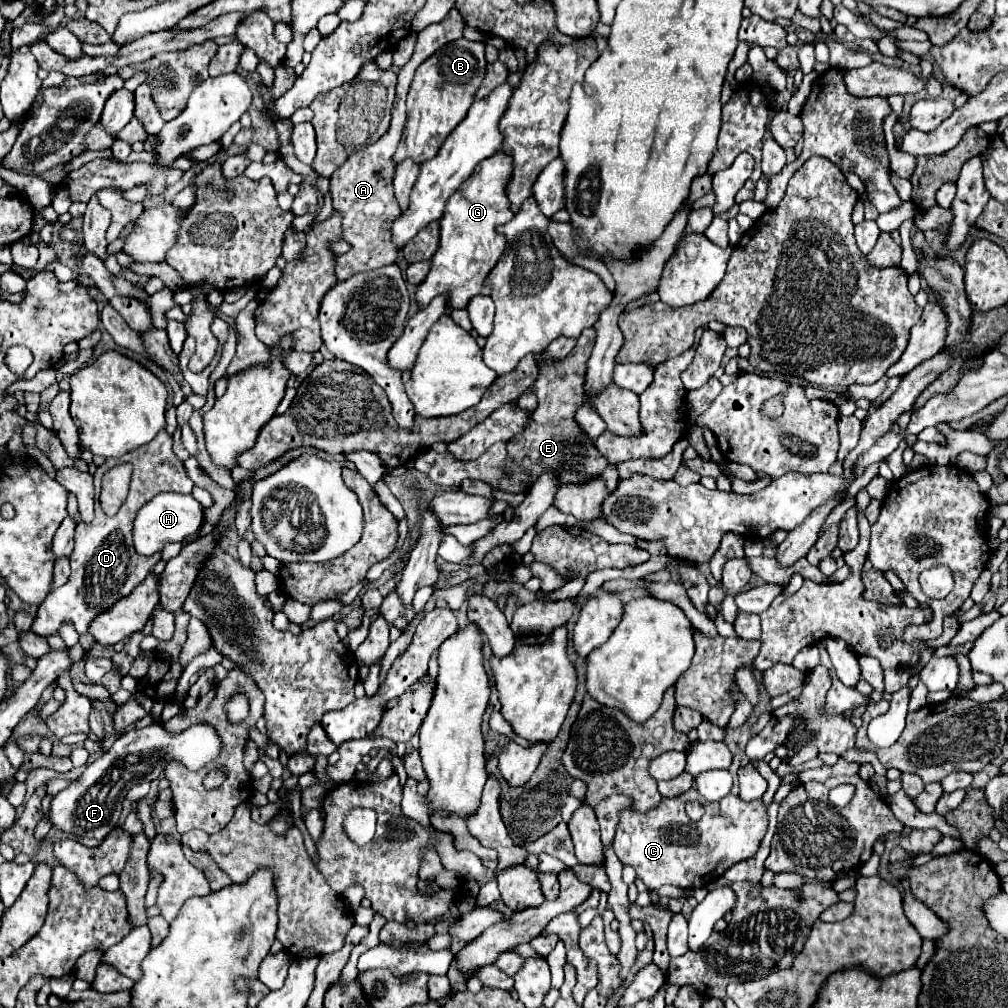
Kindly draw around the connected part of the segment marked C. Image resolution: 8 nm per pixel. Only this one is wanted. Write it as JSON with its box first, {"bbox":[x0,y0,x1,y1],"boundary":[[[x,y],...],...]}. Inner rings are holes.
{"bbox":[613,787,767,891],"boundary":[[[691,787],[679,797],[661,799],[661,803],[647,813],[639,813],[631,807],[623,809],[615,827],[613,851],[623,865],[631,865],[635,869],[635,877],[651,891],[663,885],[699,889],[719,879],[735,863],[753,857],[767,833],[767,823],[767,807],[761,799],[743,801],[729,793],[721,801],[709,803],[701,799],[697,789]],[[691,799],[701,801],[705,807],[705,815],[699,821],[691,821],[685,813],[685,803]]]}

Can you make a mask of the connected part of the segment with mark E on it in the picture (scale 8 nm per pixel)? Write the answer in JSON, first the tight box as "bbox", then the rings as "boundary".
{"bbox":[507,327,609,489],"boundary":[[[591,327],[583,331],[583,335],[577,339],[577,345],[563,361],[541,363],[541,373],[533,385],[533,393],[537,395],[539,405],[529,417],[529,421],[525,423],[521,437],[515,435],[511,441],[507,441],[509,459],[513,459],[521,471],[529,473],[525,481],[527,489],[537,481],[537,477],[543,471],[551,471],[563,485],[565,483],[579,485],[599,477],[609,465],[607,459],[597,451],[595,443],[587,437],[587,433],[583,433],[583,429],[575,421],[575,411],[585,401],[583,383],[585,383],[587,359],[591,355],[593,345],[595,345],[595,337]]]}

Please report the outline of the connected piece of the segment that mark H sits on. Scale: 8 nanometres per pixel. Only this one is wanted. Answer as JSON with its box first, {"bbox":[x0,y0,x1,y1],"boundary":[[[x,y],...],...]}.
{"bbox":[133,493,203,555],"boundary":[[[161,493],[159,497],[145,503],[133,521],[133,547],[139,555],[153,555],[161,551],[167,543],[181,543],[187,535],[195,533],[203,521],[203,507],[193,499],[193,495]]]}

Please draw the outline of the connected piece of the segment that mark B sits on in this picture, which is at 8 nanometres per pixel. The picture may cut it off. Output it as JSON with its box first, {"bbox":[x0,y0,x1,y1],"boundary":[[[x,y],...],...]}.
{"bbox":[395,39,485,163],"boundary":[[[457,39],[447,43],[435,55],[431,55],[415,73],[407,95],[407,123],[401,143],[395,151],[395,161],[411,157],[417,163],[435,157],[445,137],[465,119],[477,89],[485,75],[485,45],[479,41]]]}

